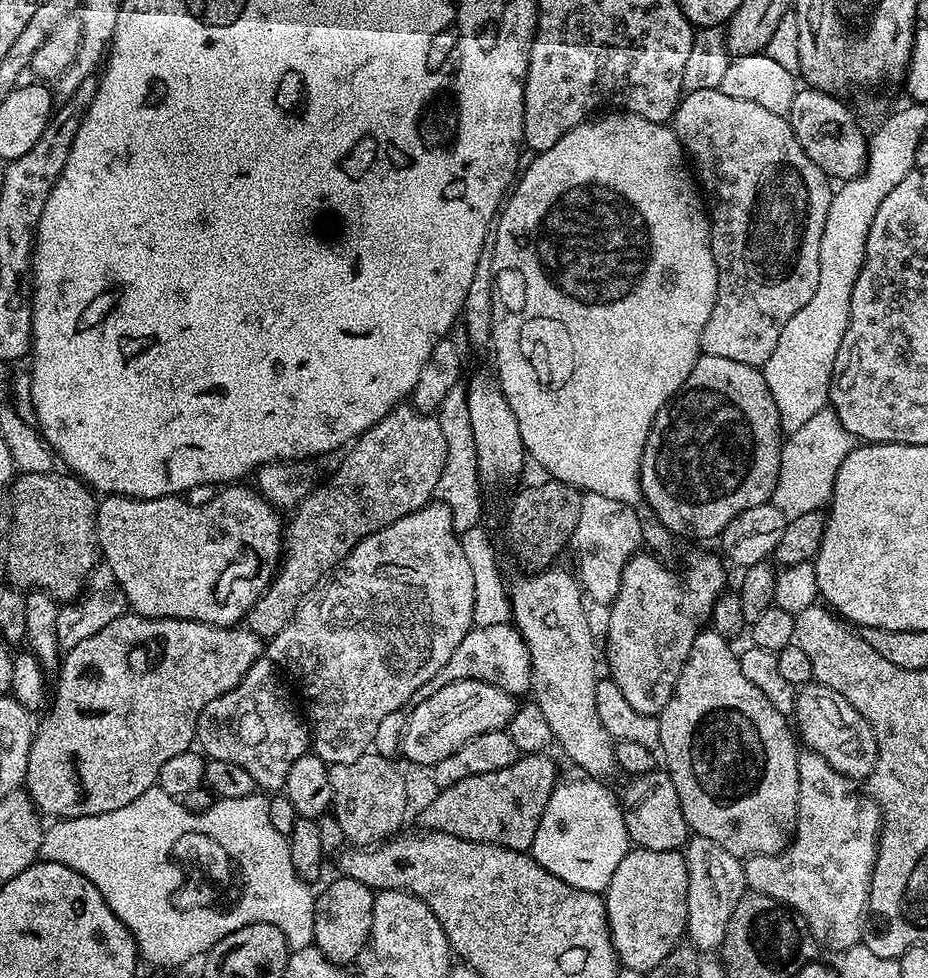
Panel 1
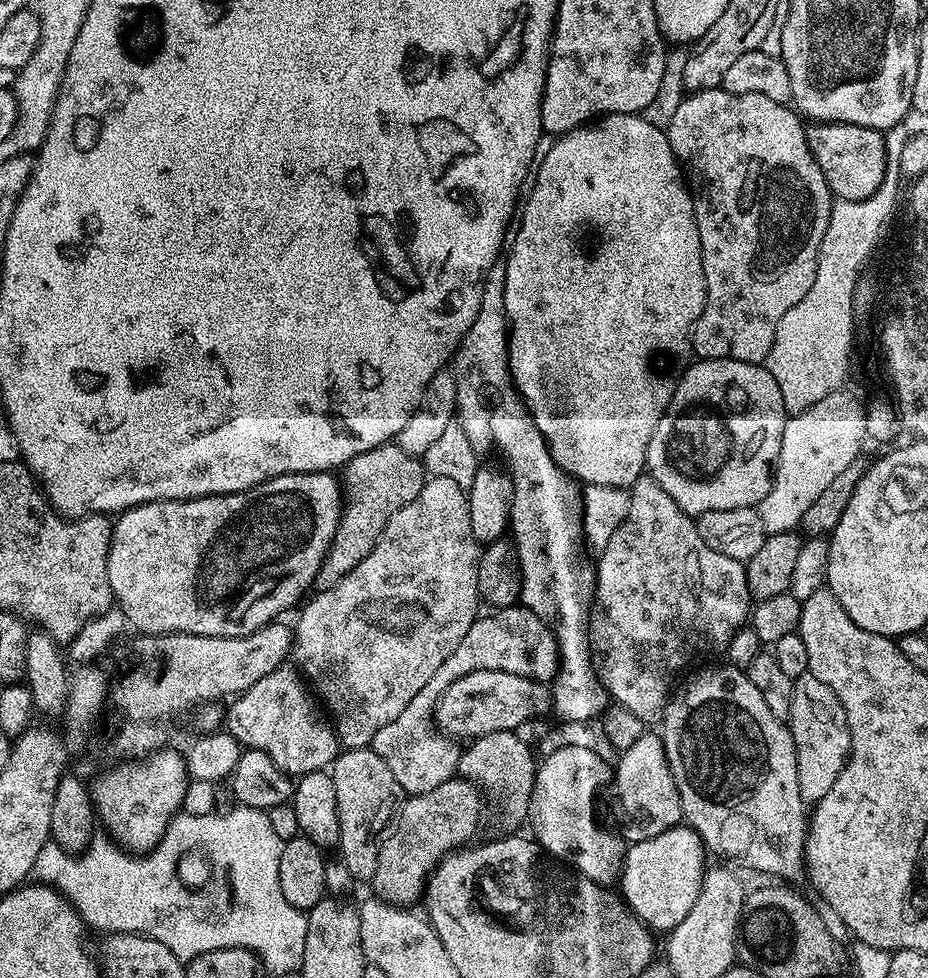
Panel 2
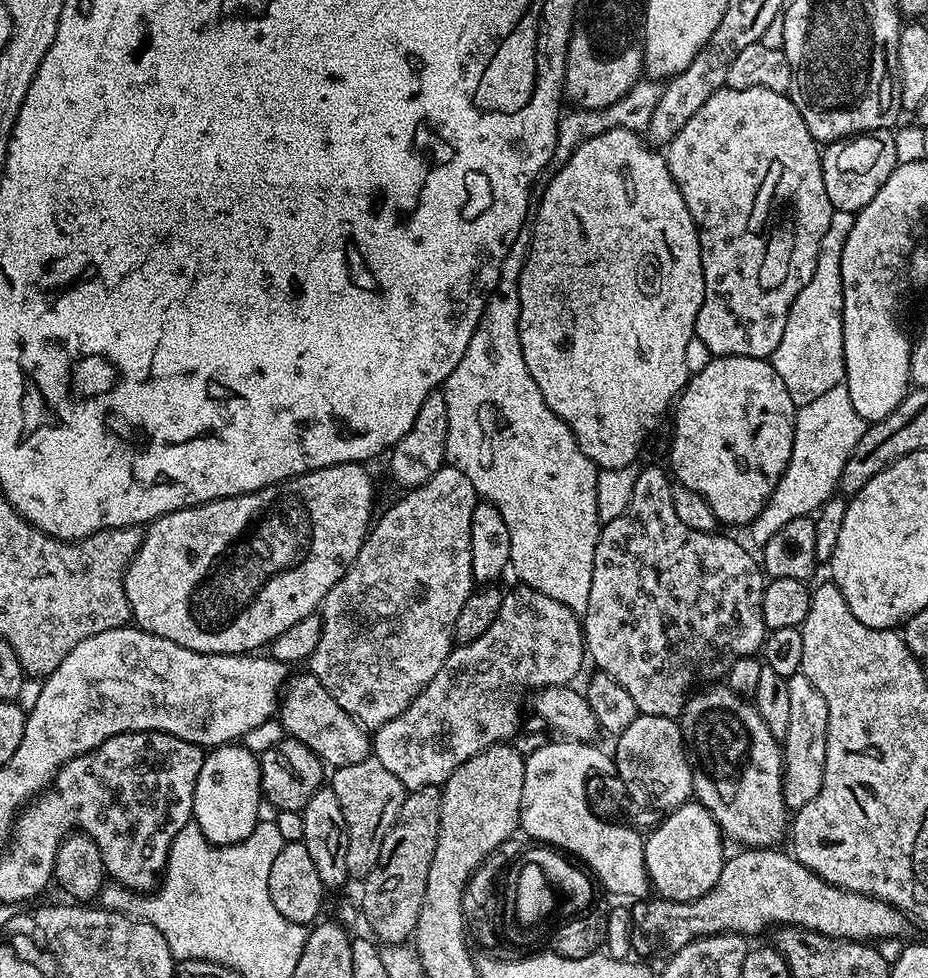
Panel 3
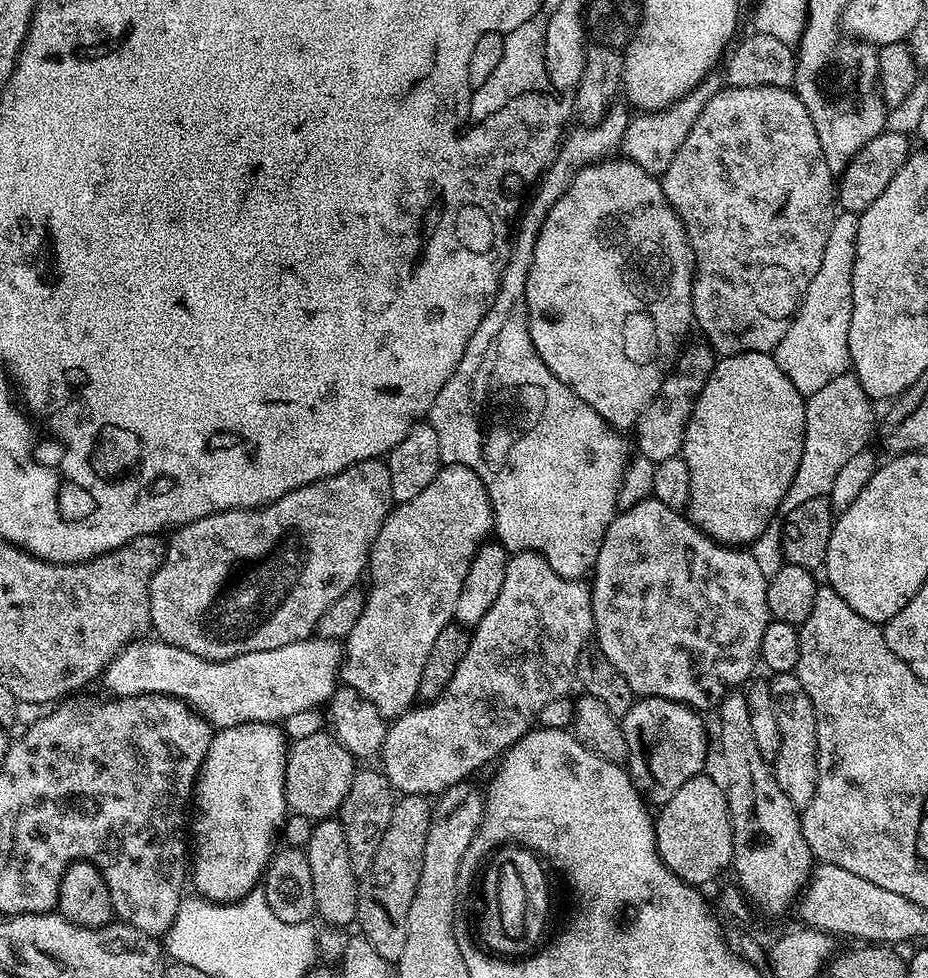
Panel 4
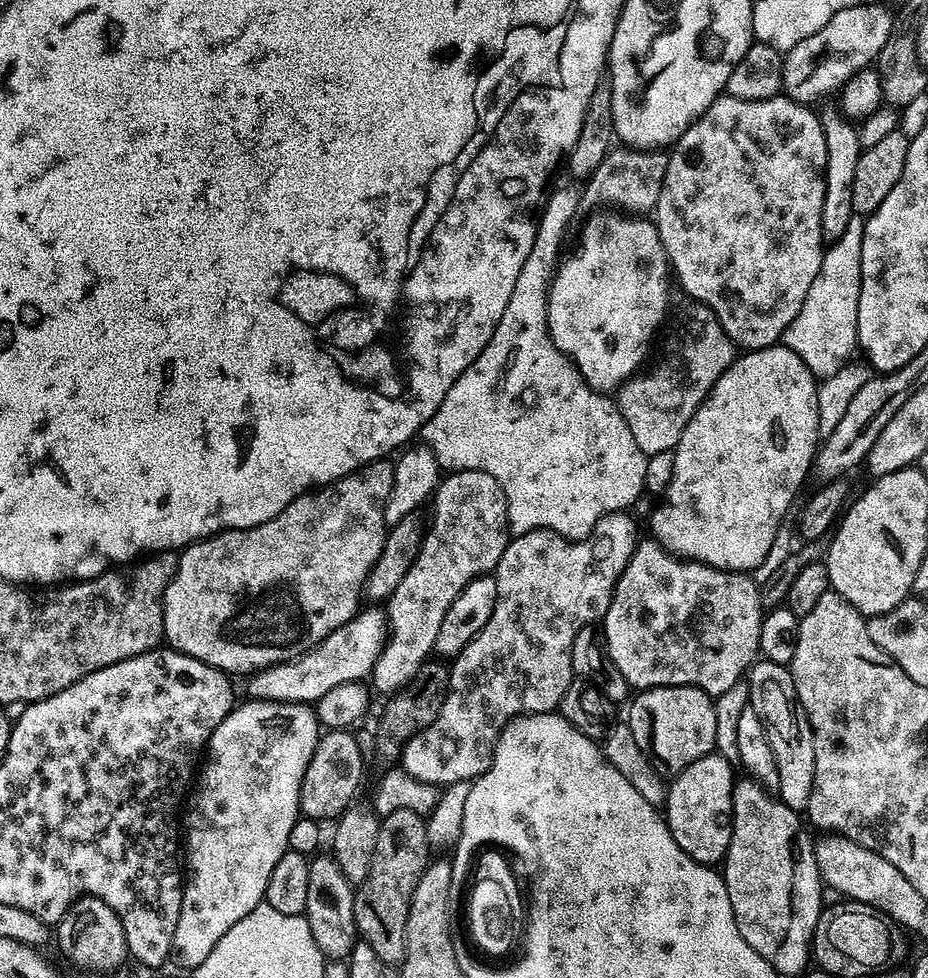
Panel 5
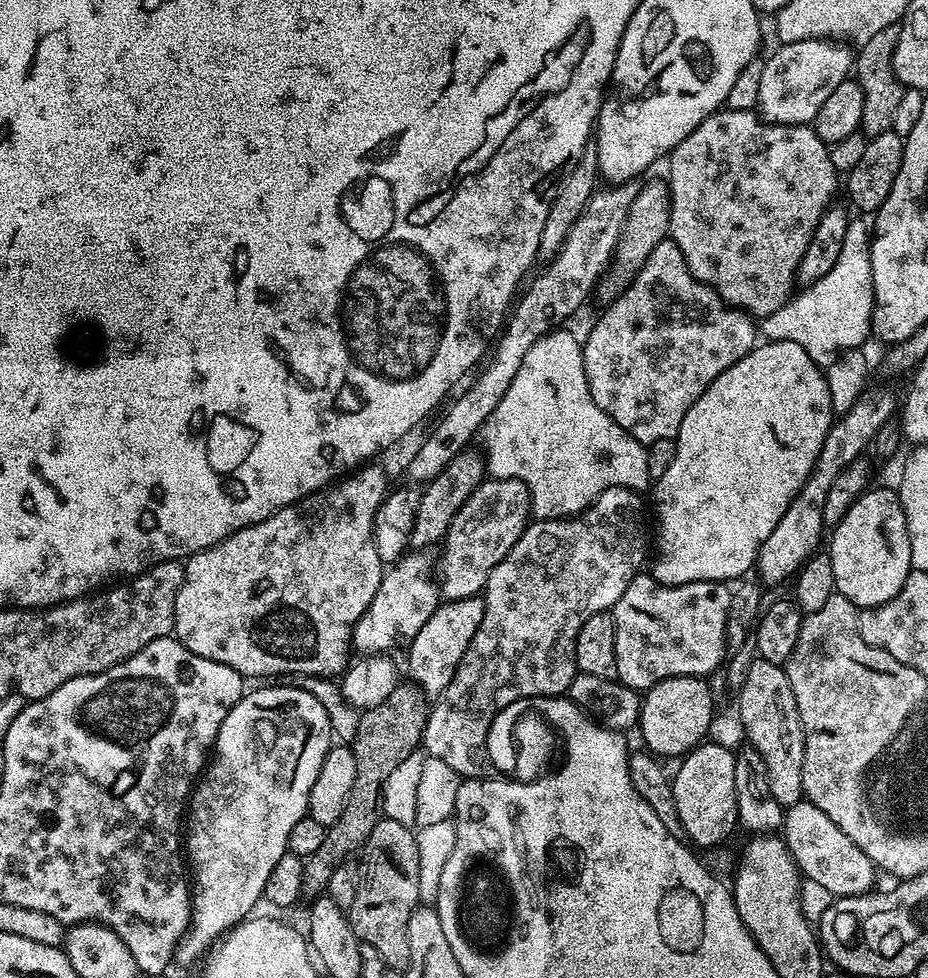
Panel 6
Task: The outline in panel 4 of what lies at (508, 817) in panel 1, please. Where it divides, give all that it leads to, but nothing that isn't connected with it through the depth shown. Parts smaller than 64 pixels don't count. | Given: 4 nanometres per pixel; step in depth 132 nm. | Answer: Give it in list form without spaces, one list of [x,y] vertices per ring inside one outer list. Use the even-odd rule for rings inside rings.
[[[401,795],[393,803],[390,826],[386,826],[382,846],[378,846],[370,870],[356,889],[355,923],[360,924],[359,935],[366,937],[382,958],[393,962],[399,962],[402,949],[406,947],[406,918],[422,874],[422,854],[426,854],[426,834],[430,830],[432,809],[427,796]]]

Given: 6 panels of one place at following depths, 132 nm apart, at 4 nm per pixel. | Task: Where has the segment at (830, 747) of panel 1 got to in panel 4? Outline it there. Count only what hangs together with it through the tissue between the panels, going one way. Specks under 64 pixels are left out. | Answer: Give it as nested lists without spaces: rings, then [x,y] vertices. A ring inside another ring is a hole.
[[[791,672],[773,675],[770,680],[772,697],[776,699],[778,714],[778,730],[782,730],[782,746],[778,746],[778,754],[774,761],[774,775],[778,786],[782,786],[782,794],[790,798],[790,802],[798,810],[808,805],[814,798],[816,789],[816,715],[814,706],[802,686],[802,682]]]

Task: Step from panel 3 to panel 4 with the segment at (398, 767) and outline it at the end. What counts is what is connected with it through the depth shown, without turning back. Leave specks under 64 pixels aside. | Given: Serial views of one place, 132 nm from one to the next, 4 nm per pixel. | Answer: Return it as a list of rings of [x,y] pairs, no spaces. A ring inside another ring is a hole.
[[[536,552],[515,553],[506,566],[506,578],[502,578],[502,590],[498,590],[498,598],[494,598],[494,606],[490,606],[490,610],[486,610],[486,614],[481,618],[479,624],[475,625],[474,631],[471,633],[470,646],[466,650],[462,662],[458,662],[450,682],[441,690],[440,697],[437,700],[427,701],[423,706],[420,706],[424,708],[419,708],[419,706],[409,708],[407,712],[395,717],[388,724],[388,733],[384,739],[384,746],[380,750],[379,759],[384,760],[382,771],[387,776],[389,784],[397,793],[405,796],[432,798],[445,792],[450,786],[467,781],[471,777],[468,775],[478,771],[487,760],[494,759],[493,761],[495,761],[497,758],[503,757],[512,745],[530,731],[530,726],[537,723],[542,706],[546,706],[546,702],[554,702],[554,698],[565,695],[569,691],[567,688],[573,687],[576,663],[580,661],[581,652],[585,651],[587,644],[584,643],[587,640],[591,641],[593,636],[592,594],[589,585],[580,580],[562,578],[545,562],[544,557]]]

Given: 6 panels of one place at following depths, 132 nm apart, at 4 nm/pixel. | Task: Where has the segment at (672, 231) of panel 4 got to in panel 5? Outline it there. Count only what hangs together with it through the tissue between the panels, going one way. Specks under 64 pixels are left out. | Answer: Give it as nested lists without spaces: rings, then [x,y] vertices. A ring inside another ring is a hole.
[[[596,210],[589,216],[576,249],[559,261],[549,283],[548,334],[556,349],[572,359],[572,365],[595,392],[612,394],[629,376],[641,371],[644,347],[655,338],[668,312],[670,265],[651,219],[620,210]]]

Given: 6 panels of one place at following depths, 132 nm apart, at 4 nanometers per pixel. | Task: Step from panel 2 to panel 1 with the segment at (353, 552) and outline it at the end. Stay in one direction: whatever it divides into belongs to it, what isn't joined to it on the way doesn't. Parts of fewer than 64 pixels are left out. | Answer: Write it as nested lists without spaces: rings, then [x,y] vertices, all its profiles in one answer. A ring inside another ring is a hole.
[[[401,402],[388,411],[386,418],[382,418],[377,424],[370,426],[370,430],[357,436],[344,454],[344,461],[337,466],[336,473],[329,478],[328,484],[322,485],[313,496],[312,493],[305,495],[296,510],[298,512],[292,520],[292,525],[289,528],[287,525],[287,535],[289,532],[292,537],[289,540],[287,537],[276,577],[246,617],[248,629],[261,638],[271,638],[281,632],[292,621],[292,616],[300,609],[300,605],[343,564],[358,541],[398,522],[398,518],[423,508],[437,495],[436,488],[446,463],[447,444],[435,415],[420,412],[411,403]]]

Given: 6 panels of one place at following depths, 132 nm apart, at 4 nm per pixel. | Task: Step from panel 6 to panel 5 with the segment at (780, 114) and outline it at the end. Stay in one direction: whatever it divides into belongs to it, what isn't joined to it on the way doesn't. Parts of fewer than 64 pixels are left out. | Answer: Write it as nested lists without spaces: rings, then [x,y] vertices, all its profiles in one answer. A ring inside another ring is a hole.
[[[857,2],[849,8],[838,10],[828,19],[826,26],[822,26],[822,30],[810,34],[810,38],[802,38],[802,42],[783,53],[783,95],[797,100],[799,104],[811,105],[812,100],[819,96],[843,88],[852,75],[875,61],[892,33],[893,19],[893,9],[888,9],[884,4]]]

